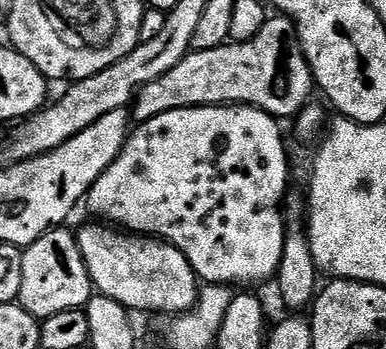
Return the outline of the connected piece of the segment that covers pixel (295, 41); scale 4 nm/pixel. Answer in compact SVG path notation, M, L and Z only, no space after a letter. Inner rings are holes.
M267 18L264 29L243 43L230 41L225 47L191 50L180 65L138 90L132 104L133 122L146 123L172 109L223 105L258 107L279 121L293 120L311 102L310 94L315 94L316 84L294 22L277 18Z

